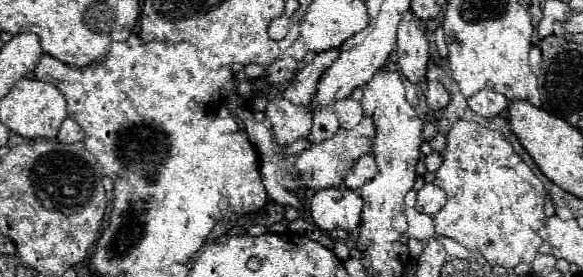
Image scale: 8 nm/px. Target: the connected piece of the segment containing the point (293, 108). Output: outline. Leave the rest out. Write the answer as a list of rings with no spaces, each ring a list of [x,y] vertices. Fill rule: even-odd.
[[[277,98],[269,102],[265,114],[273,138],[279,146],[287,146],[297,140],[303,140],[311,130],[311,112],[307,106],[297,106],[283,98]]]

